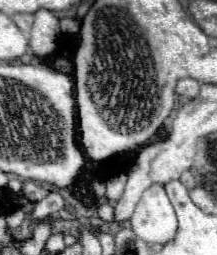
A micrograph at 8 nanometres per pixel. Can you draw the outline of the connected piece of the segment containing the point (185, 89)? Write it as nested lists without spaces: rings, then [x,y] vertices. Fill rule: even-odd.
[[[183,78],[183,80],[179,80],[175,92],[177,92],[179,96],[185,96],[185,98],[195,98],[195,96],[199,94],[199,88],[201,88],[201,84],[199,84],[197,80]]]

